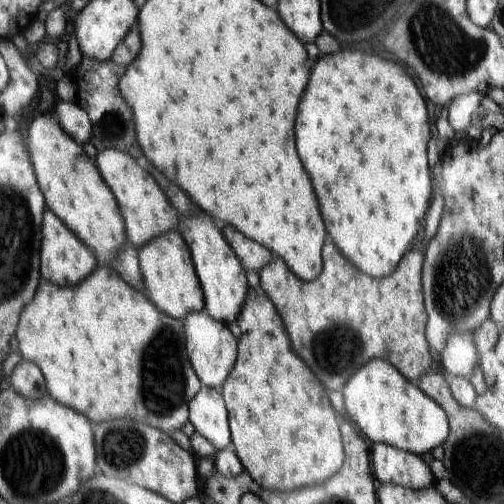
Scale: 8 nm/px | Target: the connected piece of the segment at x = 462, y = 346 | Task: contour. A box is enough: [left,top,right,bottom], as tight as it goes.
[440,333,478,380]

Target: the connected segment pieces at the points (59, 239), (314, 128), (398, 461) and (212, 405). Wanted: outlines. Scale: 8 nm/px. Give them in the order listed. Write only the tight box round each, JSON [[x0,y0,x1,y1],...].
[[41,210,98,286],[296,50,432,279],[370,443,436,490],[188,383,231,452]]

